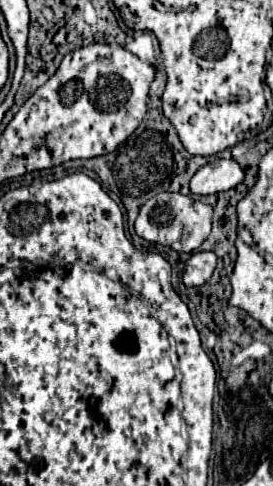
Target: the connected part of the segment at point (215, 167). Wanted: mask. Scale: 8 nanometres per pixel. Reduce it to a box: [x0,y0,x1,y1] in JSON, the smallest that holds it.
[191,159,243,195]

